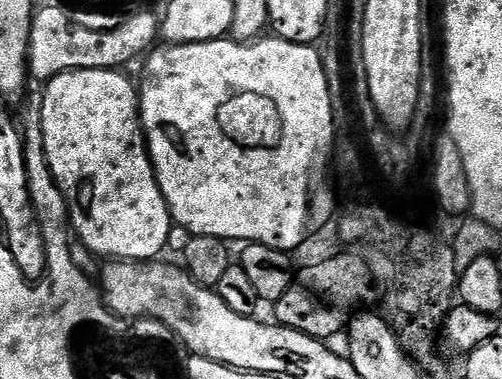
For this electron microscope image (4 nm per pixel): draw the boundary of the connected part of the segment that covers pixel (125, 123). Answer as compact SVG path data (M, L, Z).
M73 69L52 77L40 98L47 163L57 186L69 200L71 229L97 257L114 261L152 261L166 252L168 231L174 225L149 158L141 128L139 89L116 69Z

